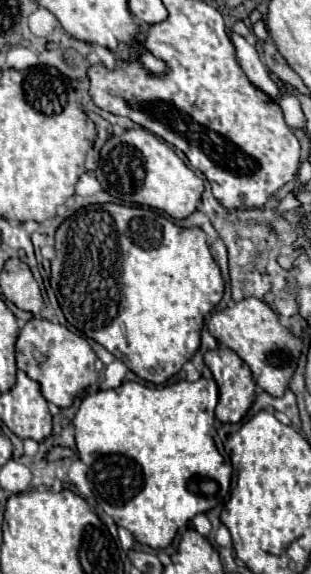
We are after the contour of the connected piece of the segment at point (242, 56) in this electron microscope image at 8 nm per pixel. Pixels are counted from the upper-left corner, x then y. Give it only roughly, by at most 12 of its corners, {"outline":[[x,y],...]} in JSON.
{"outline":[[231,33],[237,59],[257,89],[277,103],[279,85],[255,47]]}

